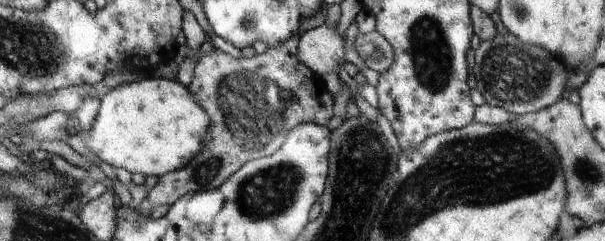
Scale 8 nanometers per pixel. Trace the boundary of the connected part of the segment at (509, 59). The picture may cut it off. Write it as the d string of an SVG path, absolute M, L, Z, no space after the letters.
M496 33L494 39L481 41L475 49L475 65L472 67L476 89L480 91L486 103L500 107L515 115L534 114L548 105L554 105L562 95L562 85L568 79L568 73L562 73L562 65L556 61L556 55L544 47L528 45L512 35Z

